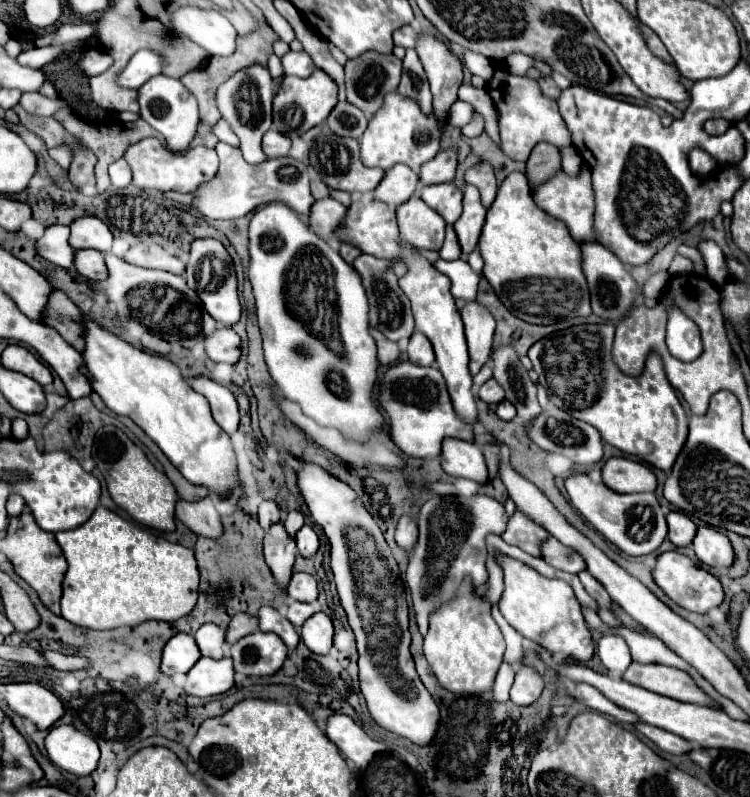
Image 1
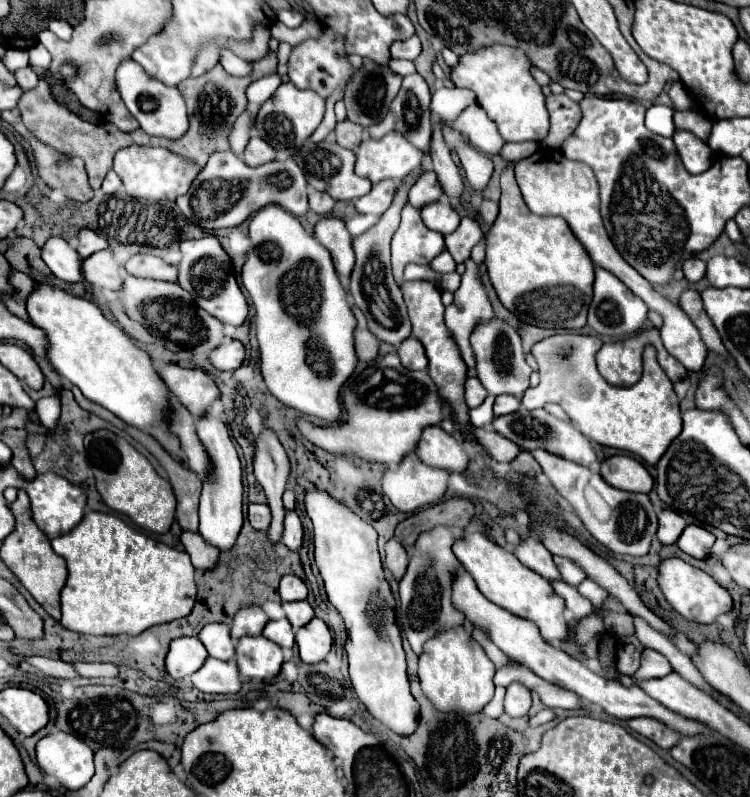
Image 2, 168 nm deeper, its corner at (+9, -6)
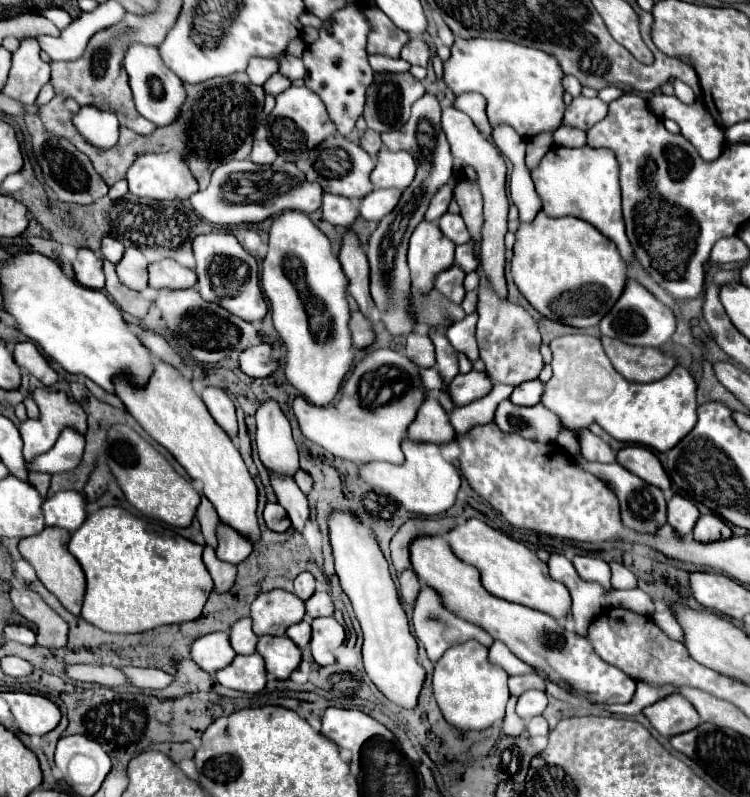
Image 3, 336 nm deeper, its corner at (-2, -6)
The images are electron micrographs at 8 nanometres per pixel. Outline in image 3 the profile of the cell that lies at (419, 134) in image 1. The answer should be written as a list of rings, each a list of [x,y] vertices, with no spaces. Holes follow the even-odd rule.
[[[382,148],[378,152],[378,164],[372,170],[372,182],[376,188],[406,188],[416,174],[416,162],[410,152],[392,152]]]

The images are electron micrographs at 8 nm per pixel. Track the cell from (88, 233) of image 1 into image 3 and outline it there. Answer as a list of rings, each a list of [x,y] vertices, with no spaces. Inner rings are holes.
[[[102,238],[102,244],[100,244],[100,256],[104,256],[108,262],[112,262],[112,264],[116,264],[120,258],[122,258],[122,252],[124,252],[124,246],[118,242],[118,240],[114,240],[114,238]]]

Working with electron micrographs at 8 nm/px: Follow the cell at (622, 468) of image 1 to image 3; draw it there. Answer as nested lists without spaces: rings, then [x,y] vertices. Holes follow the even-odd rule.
[[[644,446],[622,448],[616,456],[616,462],[622,464],[634,476],[642,478],[644,482],[648,482],[648,484],[652,484],[664,492],[670,488],[670,478],[666,476],[660,460]]]

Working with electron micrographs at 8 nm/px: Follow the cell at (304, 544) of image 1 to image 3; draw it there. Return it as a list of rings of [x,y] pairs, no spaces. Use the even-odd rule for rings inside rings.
[[[270,474],[270,478],[272,478],[272,488],[278,496],[280,506],[288,512],[288,516],[292,520],[292,528],[296,532],[302,532],[304,524],[310,516],[306,496],[294,484],[294,478],[282,478],[282,476],[276,476],[276,474]]]

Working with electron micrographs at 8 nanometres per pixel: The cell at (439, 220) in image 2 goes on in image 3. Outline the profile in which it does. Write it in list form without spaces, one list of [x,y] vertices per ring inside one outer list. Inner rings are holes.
[[[446,212],[440,220],[438,220],[440,230],[446,234],[446,238],[450,238],[454,244],[464,244],[470,240],[470,232],[462,220],[460,214],[450,214]]]

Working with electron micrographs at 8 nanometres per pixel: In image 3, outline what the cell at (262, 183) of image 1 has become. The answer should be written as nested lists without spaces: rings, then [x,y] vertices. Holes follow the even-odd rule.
[[[230,160],[212,172],[210,186],[190,196],[192,208],[210,224],[236,226],[258,224],[284,210],[316,212],[322,204],[322,186],[308,182],[294,162],[278,160],[272,166],[258,166],[250,160]]]

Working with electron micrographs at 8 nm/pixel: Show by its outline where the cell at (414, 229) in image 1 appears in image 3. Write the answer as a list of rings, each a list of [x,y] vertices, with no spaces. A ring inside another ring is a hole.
[[[422,220],[414,228],[408,248],[408,266],[412,272],[412,286],[418,294],[428,294],[434,276],[454,262],[454,248],[456,244],[440,232],[436,222]]]

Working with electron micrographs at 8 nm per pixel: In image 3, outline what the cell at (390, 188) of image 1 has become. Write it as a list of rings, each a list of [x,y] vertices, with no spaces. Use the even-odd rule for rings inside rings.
[[[388,188],[388,190],[372,190],[360,206],[360,216],[366,220],[382,220],[382,216],[386,216],[388,212],[394,210],[394,206],[398,204],[402,196],[402,190],[398,188]]]

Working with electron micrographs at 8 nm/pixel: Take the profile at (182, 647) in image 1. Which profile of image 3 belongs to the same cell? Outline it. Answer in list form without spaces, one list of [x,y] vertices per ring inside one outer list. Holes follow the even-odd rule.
[[[212,632],[196,638],[190,644],[190,656],[194,664],[198,664],[204,672],[216,672],[230,664],[236,654],[230,648],[226,632]]]

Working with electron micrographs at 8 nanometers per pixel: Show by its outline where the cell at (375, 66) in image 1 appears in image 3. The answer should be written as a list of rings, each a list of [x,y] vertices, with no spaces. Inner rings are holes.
[[[376,72],[374,74],[374,82],[368,86],[366,92],[366,106],[364,106],[364,120],[368,124],[368,128],[376,130],[376,132],[386,132],[386,130],[398,130],[406,124],[406,120],[410,118],[410,106],[414,104],[414,100],[418,100],[418,96],[422,96],[424,86],[422,82],[418,82],[410,72]]]

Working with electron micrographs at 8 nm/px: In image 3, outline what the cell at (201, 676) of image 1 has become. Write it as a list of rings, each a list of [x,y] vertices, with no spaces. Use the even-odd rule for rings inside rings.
[[[258,654],[236,656],[226,668],[216,672],[216,680],[226,688],[254,694],[266,686],[266,670]]]

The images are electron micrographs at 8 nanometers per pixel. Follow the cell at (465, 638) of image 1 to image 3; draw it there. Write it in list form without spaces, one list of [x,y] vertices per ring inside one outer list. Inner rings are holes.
[[[476,640],[450,646],[434,664],[434,698],[444,718],[460,730],[484,730],[504,718],[504,708],[510,698],[506,686],[508,674],[504,668],[488,660],[488,648]]]

